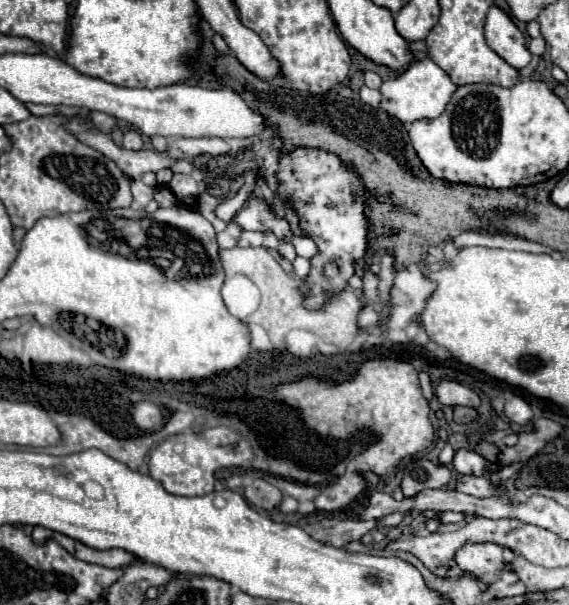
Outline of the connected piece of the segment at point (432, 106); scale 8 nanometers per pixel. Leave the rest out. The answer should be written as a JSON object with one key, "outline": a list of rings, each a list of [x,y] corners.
{"outline":[[[426,56],[422,60],[412,62],[406,68],[406,72],[398,74],[396,78],[388,78],[382,82],[380,108],[388,116],[398,118],[400,122],[414,122],[420,118],[438,118],[438,114],[442,114],[442,110],[446,108],[446,102],[452,98],[454,90],[456,86],[450,82],[450,78],[446,78],[446,72]]]}

